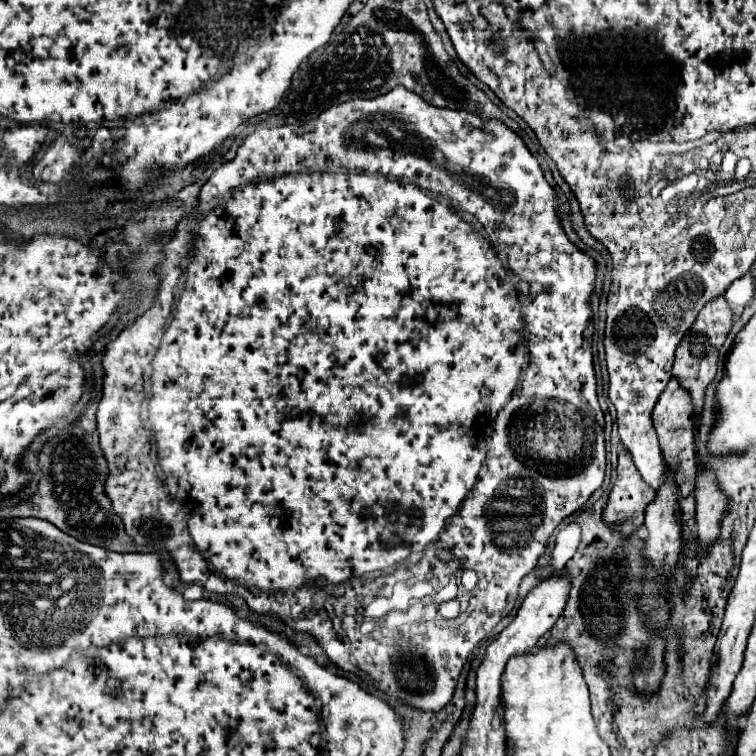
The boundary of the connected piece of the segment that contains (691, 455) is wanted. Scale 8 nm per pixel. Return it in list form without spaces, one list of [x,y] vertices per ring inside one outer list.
[[[670,378],[668,386],[660,394],[660,398],[654,406],[654,412],[652,412],[652,420],[654,420],[654,428],[658,432],[664,460],[666,460],[668,468],[672,468],[676,472],[680,496],[686,498],[688,494],[692,494],[694,484],[696,484],[696,474],[698,474],[698,462],[696,462],[696,450],[694,450],[694,426],[696,426],[694,420],[696,420],[696,416],[694,416],[692,398],[688,396],[688,390],[682,388],[678,378]]]

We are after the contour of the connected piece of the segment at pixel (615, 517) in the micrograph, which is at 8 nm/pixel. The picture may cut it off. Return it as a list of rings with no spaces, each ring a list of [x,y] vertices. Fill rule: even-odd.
[[[622,448],[618,454],[616,474],[616,482],[604,508],[604,520],[620,524],[624,534],[632,534],[632,530],[644,522],[644,508],[654,500],[656,490],[642,480],[634,466],[632,454],[626,452],[626,448]]]

